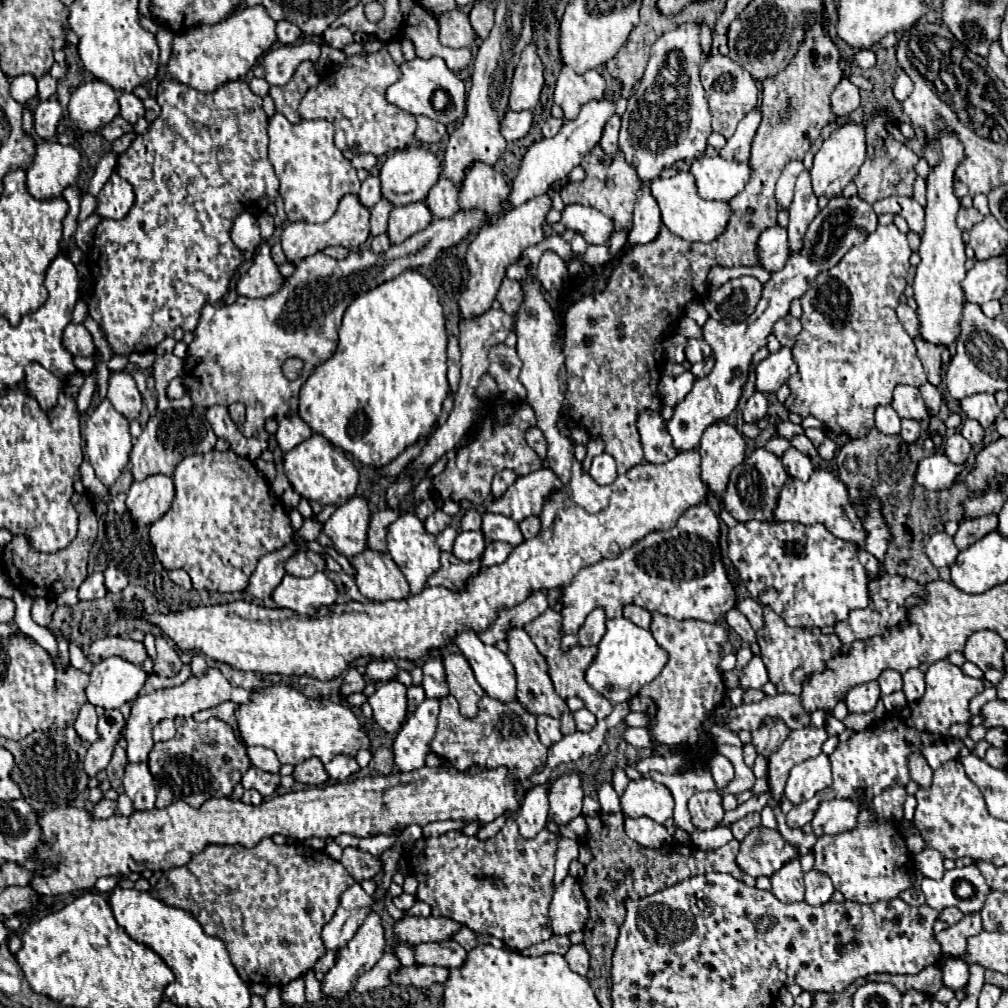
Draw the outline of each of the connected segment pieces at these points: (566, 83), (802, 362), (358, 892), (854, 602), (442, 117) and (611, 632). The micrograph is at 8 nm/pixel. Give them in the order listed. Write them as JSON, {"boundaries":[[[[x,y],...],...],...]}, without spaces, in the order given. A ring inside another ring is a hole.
{"boundaries":[[[[562,66],[554,88],[554,104],[562,108],[566,120],[574,120],[586,102],[602,100],[604,90],[606,82],[596,70],[578,76],[570,66]]],[[[888,224],[888,226],[878,226],[862,246],[854,246],[850,252],[846,252],[846,256],[828,272],[820,272],[820,276],[816,278],[816,286],[812,286],[802,300],[802,332],[796,336],[796,344],[792,348],[792,358],[796,360],[796,366],[798,371],[790,377],[788,380],[788,386],[790,386],[790,396],[786,398],[784,402],[784,408],[788,412],[794,412],[802,418],[806,416],[814,416],[822,422],[822,426],[826,428],[826,432],[834,434],[834,436],[850,436],[850,438],[864,438],[874,426],[874,410],[882,404],[890,404],[892,402],[892,390],[898,386],[898,384],[910,384],[910,386],[922,386],[926,382],[926,374],[924,374],[924,368],[920,364],[920,358],[916,356],[916,348],[914,348],[914,340],[904,332],[900,320],[896,318],[896,306],[898,306],[898,298],[902,296],[904,288],[906,288],[906,272],[910,268],[910,258],[912,250],[908,246],[908,238],[906,234],[902,234],[894,224]]],[[[360,884],[350,886],[344,896],[340,896],[340,906],[336,916],[322,928],[320,940],[324,940],[324,948],[338,950],[346,946],[348,940],[354,938],[360,924],[364,924],[366,916],[372,912],[374,900],[360,888]]],[[[740,522],[728,532],[728,556],[744,580],[748,592],[760,604],[770,606],[788,626],[822,628],[848,620],[848,612],[854,608],[866,608],[870,604],[868,574],[858,560],[858,548],[852,542],[836,538],[822,524],[804,526],[796,522]]],[[[434,56],[430,60],[414,58],[410,62],[404,62],[400,66],[400,70],[402,70],[402,78],[396,84],[392,84],[386,92],[386,98],[388,98],[390,104],[396,104],[402,110],[408,110],[412,114],[424,114],[424,116],[428,116],[436,122],[446,124],[446,126],[464,116],[464,112],[466,112],[466,86],[464,86],[464,80],[458,76],[458,72],[450,70],[442,58],[438,58],[438,56]],[[436,90],[444,90],[450,96],[450,106],[442,112],[438,112],[432,106],[432,96],[434,96]]],[[[616,618],[606,622],[606,634],[598,644],[598,656],[586,672],[586,682],[612,704],[618,704],[638,694],[644,684],[652,682],[666,662],[668,654],[662,646],[658,646],[650,630],[644,630],[626,618]]]]}

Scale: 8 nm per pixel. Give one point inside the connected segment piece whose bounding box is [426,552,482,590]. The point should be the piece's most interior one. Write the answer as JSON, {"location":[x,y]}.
{"location":[453,573]}

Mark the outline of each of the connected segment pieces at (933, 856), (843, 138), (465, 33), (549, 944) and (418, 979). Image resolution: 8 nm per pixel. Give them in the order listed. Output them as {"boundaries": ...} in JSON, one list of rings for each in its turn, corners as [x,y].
{"boundaries":[[[[926,848],[920,854],[914,856],[914,864],[916,868],[926,876],[926,878],[934,878],[940,880],[940,876],[944,876],[944,866],[942,866],[942,856],[940,852]]],[[[846,122],[844,126],[840,126],[828,140],[824,140],[822,148],[816,152],[814,156],[814,166],[810,170],[812,176],[812,190],[814,194],[826,196],[826,198],[836,198],[842,194],[842,190],[854,180],[854,176],[858,174],[862,162],[866,156],[866,136],[864,136],[864,126],[862,124],[854,124],[854,122]]],[[[450,10],[436,16],[436,22],[440,24],[440,44],[450,48],[464,48],[472,44],[474,30],[470,26],[468,14],[460,10]]],[[[552,936],[546,942],[540,942],[540,944],[534,944],[532,948],[522,950],[520,954],[524,954],[524,956],[542,956],[542,954],[548,954],[548,952],[566,954],[568,948],[570,948],[570,938],[568,936]]],[[[414,964],[410,968],[400,968],[400,972],[392,974],[392,982],[394,984],[404,984],[404,986],[430,986],[434,982],[444,984],[448,980],[448,968],[440,968],[440,966],[422,966],[422,964]]]]}

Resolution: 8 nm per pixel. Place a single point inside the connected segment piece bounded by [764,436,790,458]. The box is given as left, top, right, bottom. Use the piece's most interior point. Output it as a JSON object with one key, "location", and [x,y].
{"location":[778,446]}

